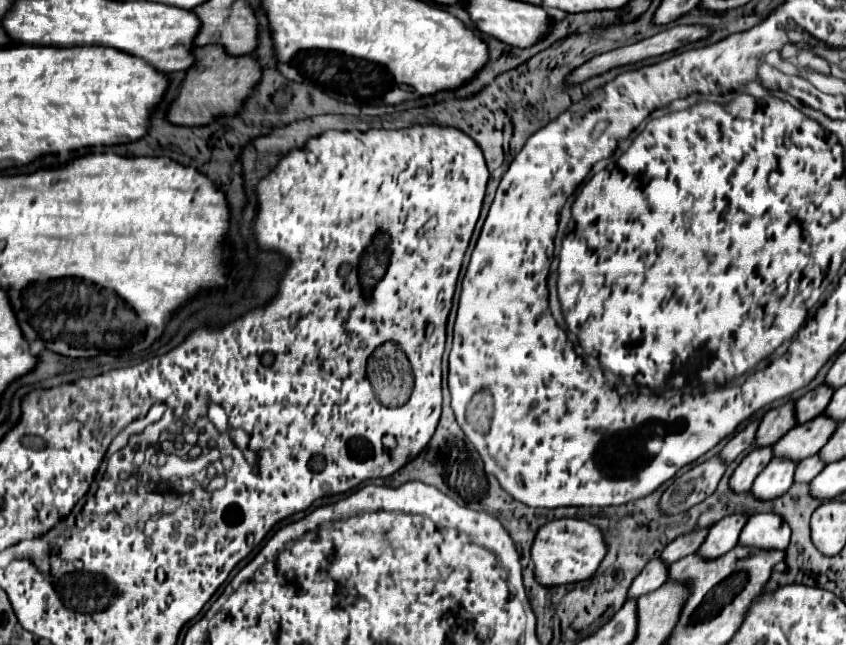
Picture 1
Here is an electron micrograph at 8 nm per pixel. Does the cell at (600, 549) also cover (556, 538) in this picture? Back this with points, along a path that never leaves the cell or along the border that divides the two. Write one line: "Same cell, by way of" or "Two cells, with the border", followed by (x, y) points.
Same cell, by way of (583, 541)

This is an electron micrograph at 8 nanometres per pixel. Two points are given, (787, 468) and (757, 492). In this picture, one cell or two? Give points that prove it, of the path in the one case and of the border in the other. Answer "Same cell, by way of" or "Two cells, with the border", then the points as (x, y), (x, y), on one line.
Same cell, by way of (779, 476)

